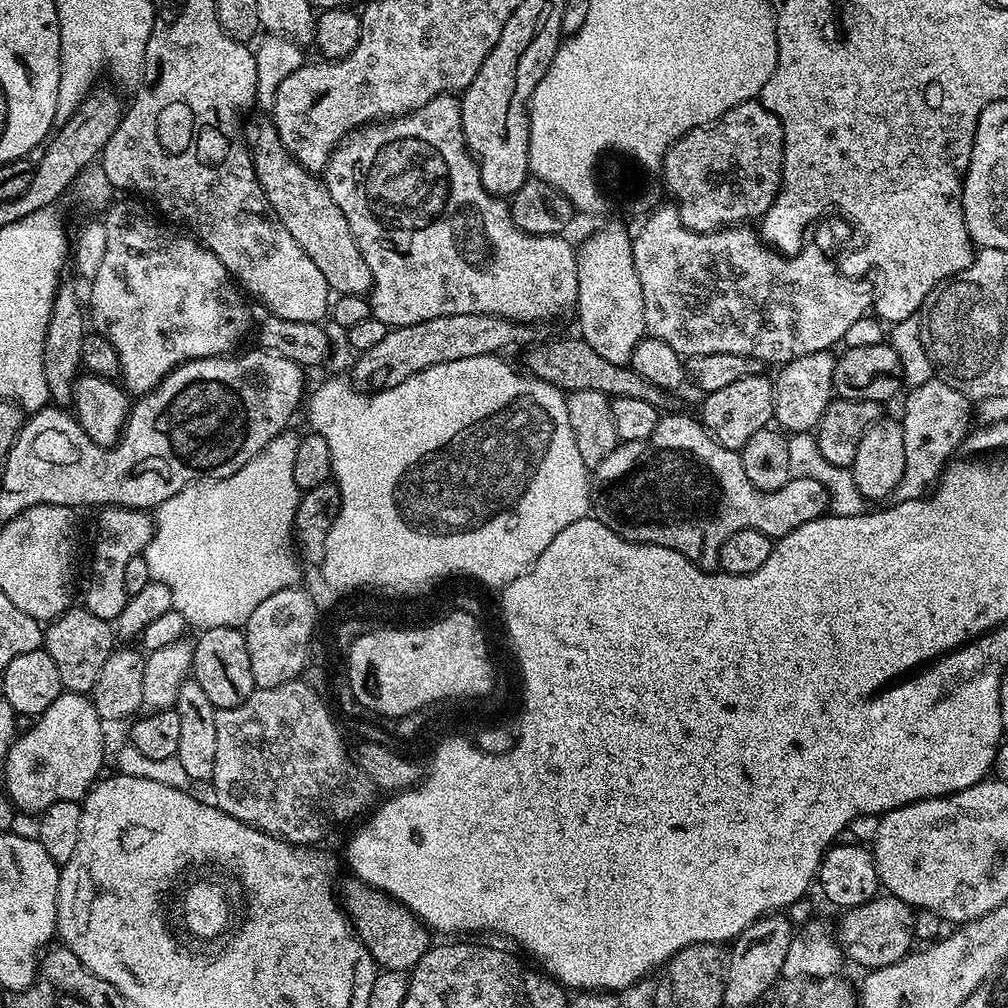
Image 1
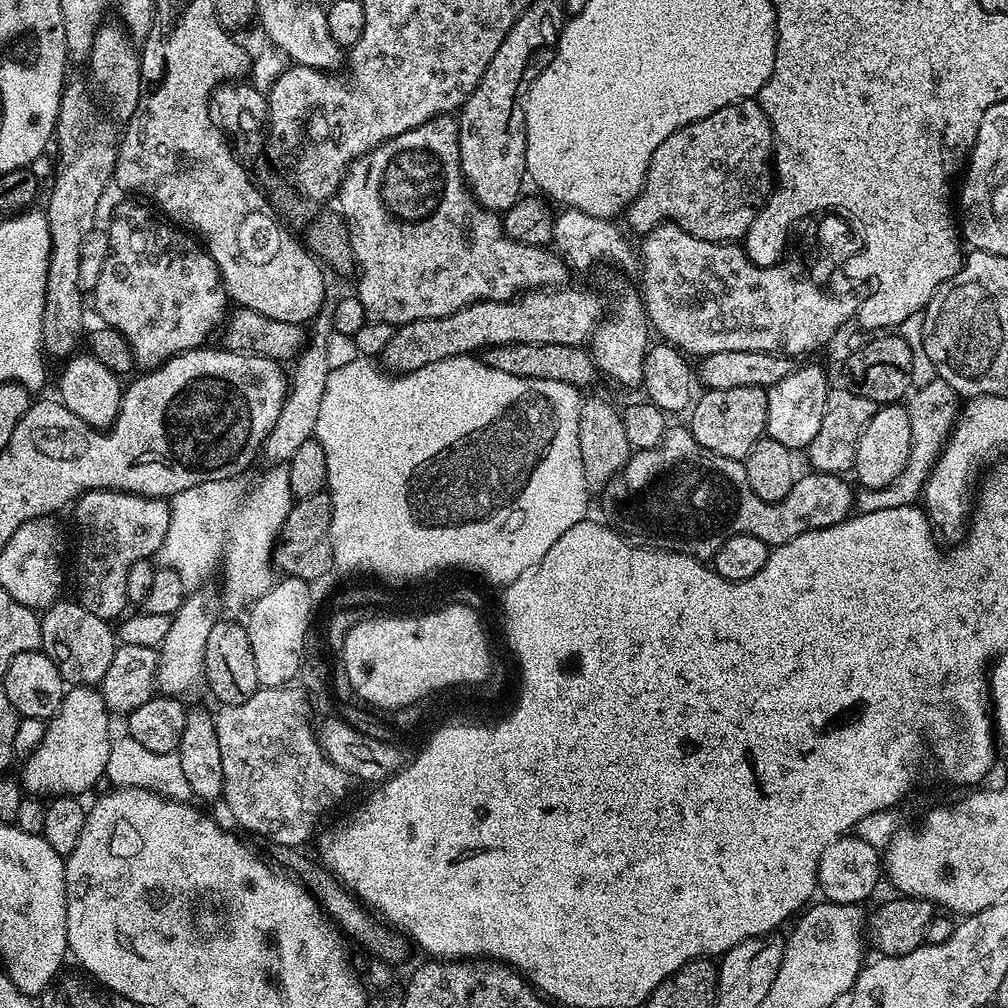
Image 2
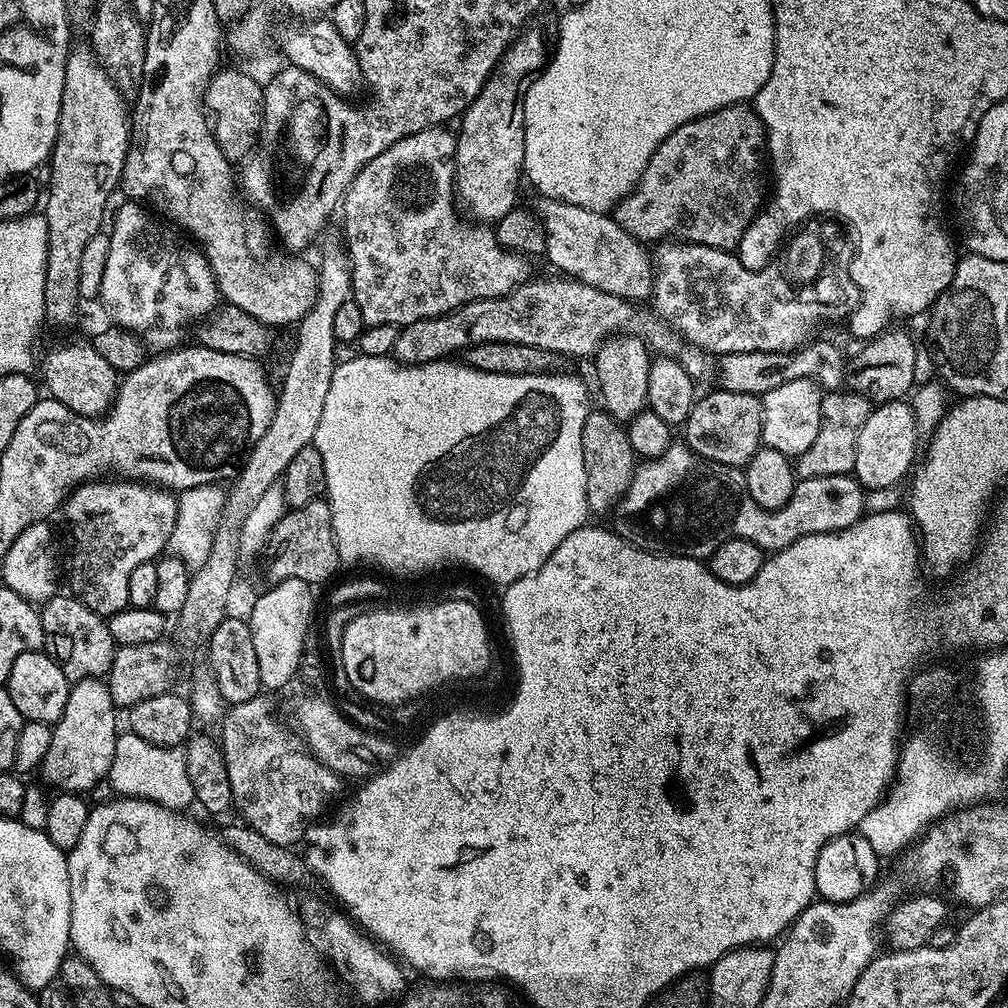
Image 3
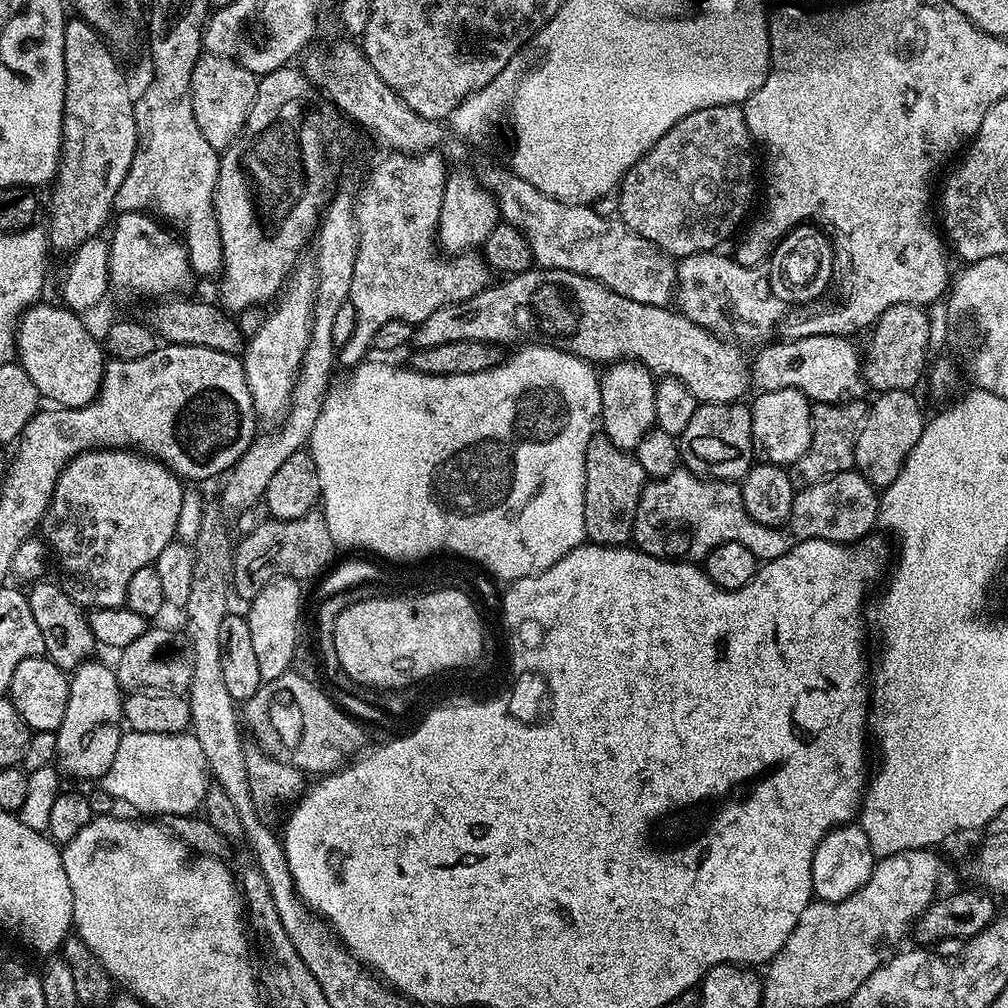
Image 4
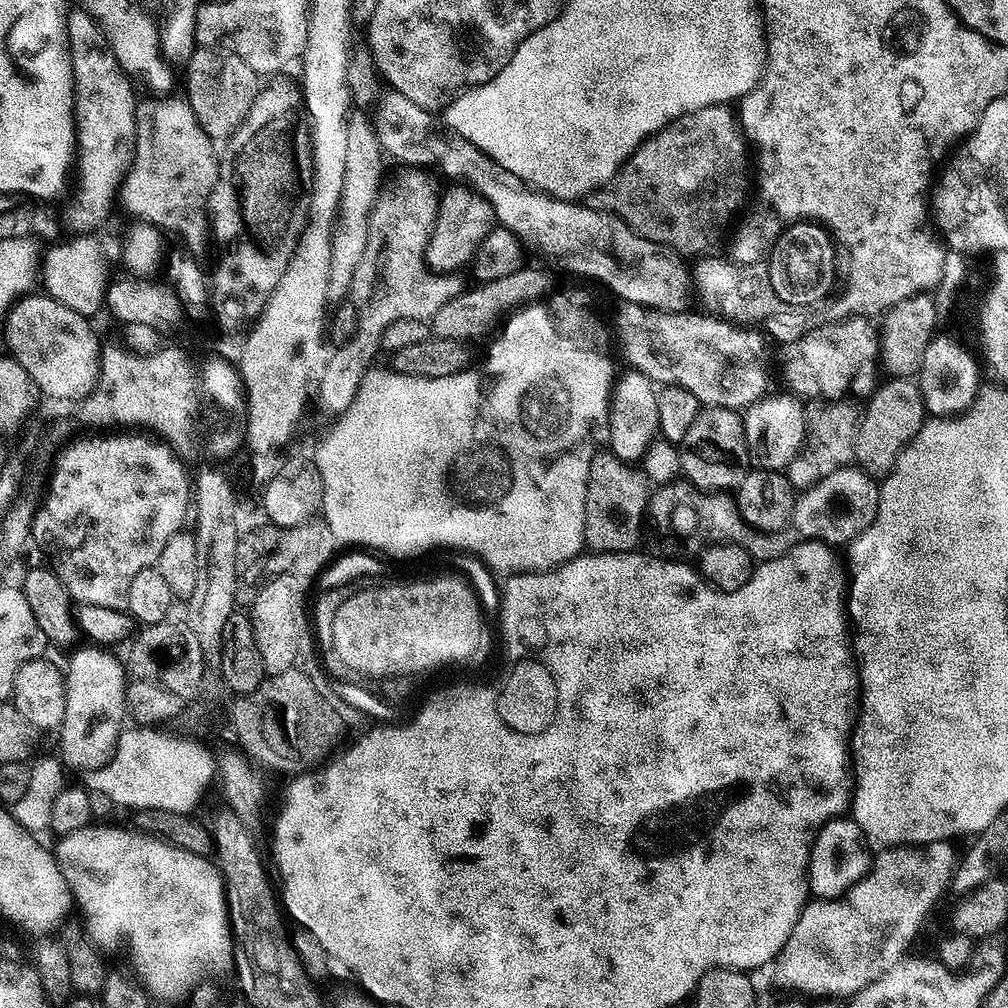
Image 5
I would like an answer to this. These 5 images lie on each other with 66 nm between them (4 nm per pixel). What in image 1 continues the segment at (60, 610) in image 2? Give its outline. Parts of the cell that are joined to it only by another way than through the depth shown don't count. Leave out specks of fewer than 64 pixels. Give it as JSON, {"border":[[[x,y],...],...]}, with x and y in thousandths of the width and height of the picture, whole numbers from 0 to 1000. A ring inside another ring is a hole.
{"border":[[[82,601],[68,602],[58,614],[51,616],[44,623],[43,644],[50,649],[50,653],[54,653],[54,661],[58,661],[61,684],[80,688],[90,688],[93,677],[97,677],[97,669],[101,669],[101,661],[105,661],[105,653],[109,653],[113,646],[111,635],[112,620],[89,609]]]}

